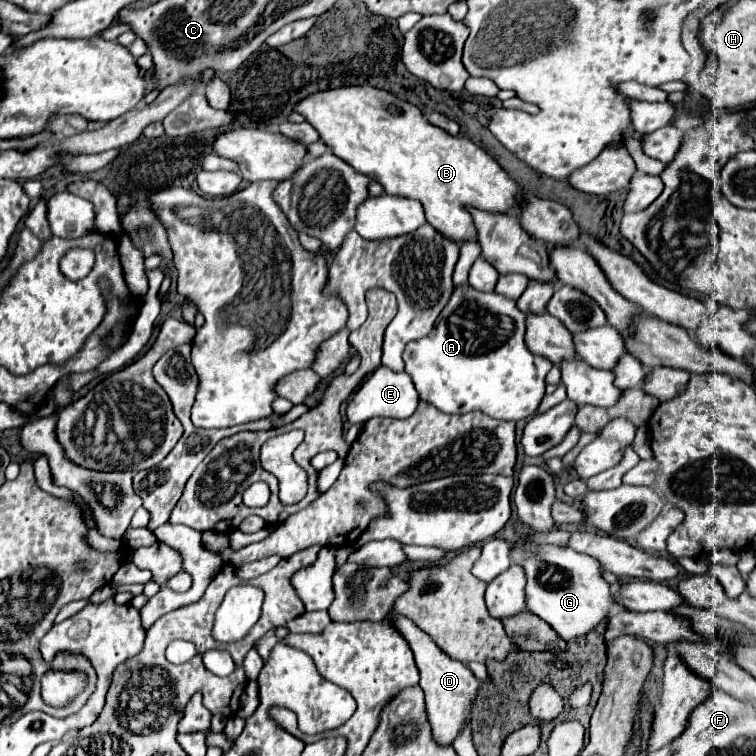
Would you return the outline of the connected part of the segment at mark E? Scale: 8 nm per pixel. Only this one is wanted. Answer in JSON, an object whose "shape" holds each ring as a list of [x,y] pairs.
{"shape":[[[381,365],[365,379],[365,383],[355,391],[353,399],[347,403],[347,419],[349,419],[349,423],[365,423],[367,419],[377,417],[377,415],[405,419],[405,417],[413,415],[413,411],[417,409],[417,401],[419,401],[419,395],[415,391],[409,375],[405,371],[397,373],[397,371]]]}

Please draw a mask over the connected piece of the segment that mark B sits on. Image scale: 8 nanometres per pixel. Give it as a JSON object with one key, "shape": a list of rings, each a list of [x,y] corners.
{"shape":[[[369,85],[317,91],[317,95],[309,95],[309,99],[297,103],[295,113],[301,113],[317,129],[321,141],[333,151],[333,155],[353,165],[357,173],[369,175],[369,179],[381,183],[389,195],[421,201],[427,211],[427,223],[447,239],[457,243],[465,239],[475,241],[475,225],[471,215],[465,211],[467,205],[493,213],[513,213],[515,209],[515,197],[519,195],[517,191],[521,191],[521,187],[509,179],[509,175],[501,171],[501,167],[479,145],[467,137],[453,137],[447,131],[431,125],[423,117],[421,109],[413,107],[413,103],[397,99],[395,95],[389,95],[387,91]]]}

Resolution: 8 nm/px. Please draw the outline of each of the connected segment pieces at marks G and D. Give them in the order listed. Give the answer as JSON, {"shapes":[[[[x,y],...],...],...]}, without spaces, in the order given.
{"shapes":[[[[527,535],[519,537],[515,547],[511,547],[509,557],[525,569],[527,609],[547,621],[565,641],[589,633],[609,615],[613,595],[609,591],[609,583],[601,577],[599,563],[593,557],[581,555],[571,547],[531,543],[527,541]]],[[[389,611],[387,619],[393,619],[393,623],[397,623],[397,631],[401,631],[401,635],[405,635],[405,639],[415,655],[415,663],[421,673],[421,689],[425,693],[427,715],[429,715],[429,723],[433,729],[433,737],[437,743],[447,745],[457,737],[463,723],[467,723],[471,719],[471,703],[475,699],[479,679],[465,667],[465,663],[447,657],[437,647],[437,643],[425,631],[421,631],[411,619],[407,619],[399,613],[393,613],[393,611]]]]}

